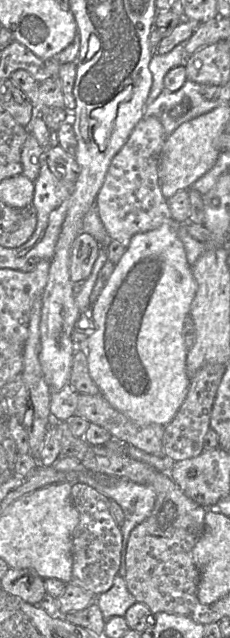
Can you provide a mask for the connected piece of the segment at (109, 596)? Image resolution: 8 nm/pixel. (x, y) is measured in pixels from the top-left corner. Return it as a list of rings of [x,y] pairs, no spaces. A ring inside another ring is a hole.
[[[117,573],[112,587],[98,595],[95,604],[99,606],[105,621],[107,621],[112,617],[124,617],[127,610],[136,602],[128,590],[125,578]]]

